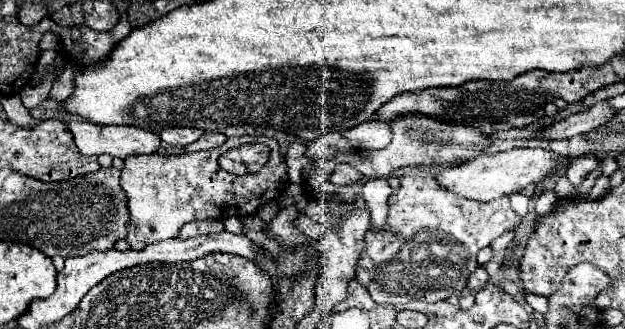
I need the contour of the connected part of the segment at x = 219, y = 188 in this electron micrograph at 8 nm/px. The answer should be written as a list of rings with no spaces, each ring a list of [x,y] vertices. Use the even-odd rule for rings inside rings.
[[[235,136],[229,138],[223,146],[207,150],[207,152],[193,152],[193,154],[179,154],[179,156],[161,156],[161,154],[139,154],[125,158],[125,166],[121,170],[121,188],[127,194],[127,210],[129,210],[129,224],[127,224],[127,242],[133,250],[143,250],[145,246],[177,238],[177,232],[183,224],[193,220],[225,220],[229,216],[249,216],[255,214],[259,206],[277,198],[285,184],[289,182],[285,158],[279,152],[279,144],[275,138],[267,136]],[[245,142],[263,142],[271,148],[269,162],[255,174],[235,176],[225,172],[219,166],[219,156],[239,144]]]

